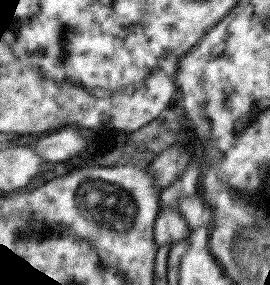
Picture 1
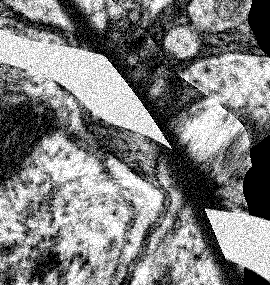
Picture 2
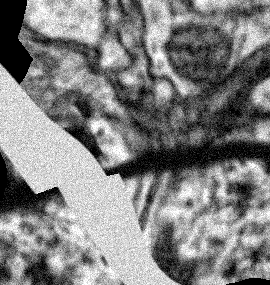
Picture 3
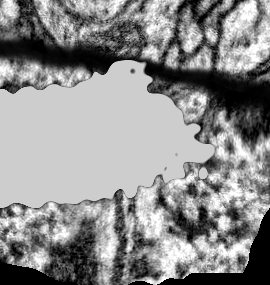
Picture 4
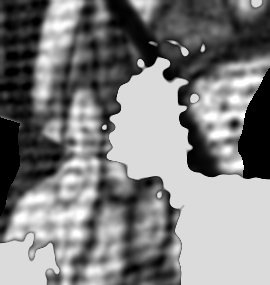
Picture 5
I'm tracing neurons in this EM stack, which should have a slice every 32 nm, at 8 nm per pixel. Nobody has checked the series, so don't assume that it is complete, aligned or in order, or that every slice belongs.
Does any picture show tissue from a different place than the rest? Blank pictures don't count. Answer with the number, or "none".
5

